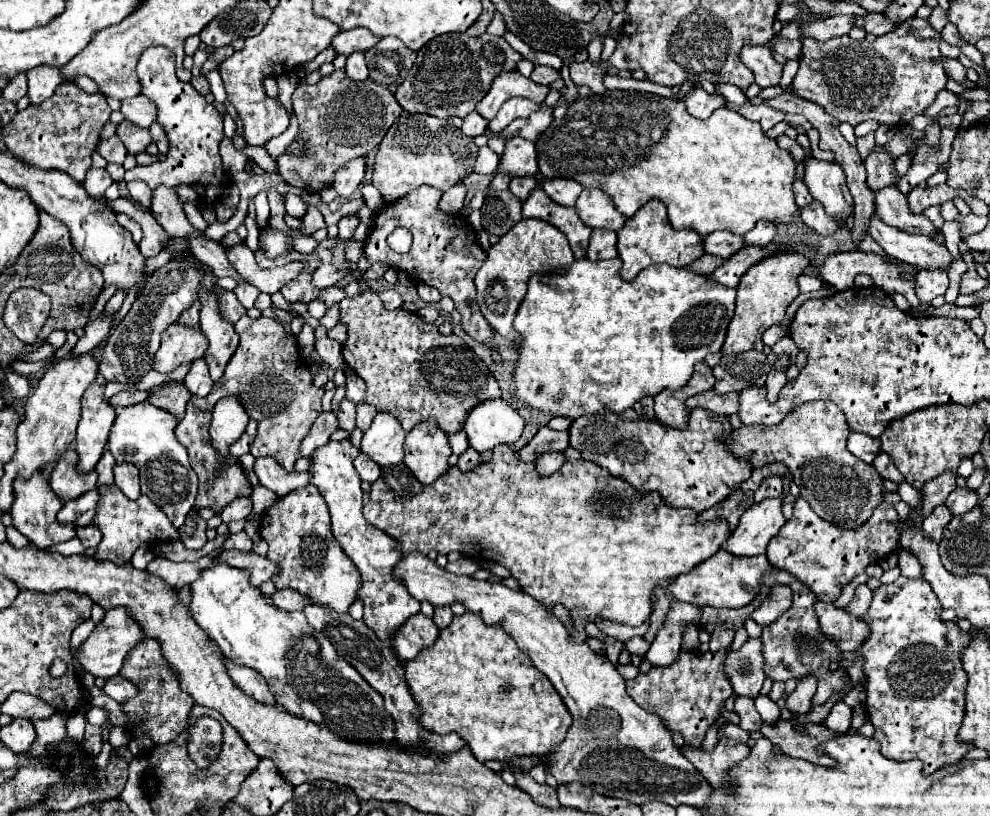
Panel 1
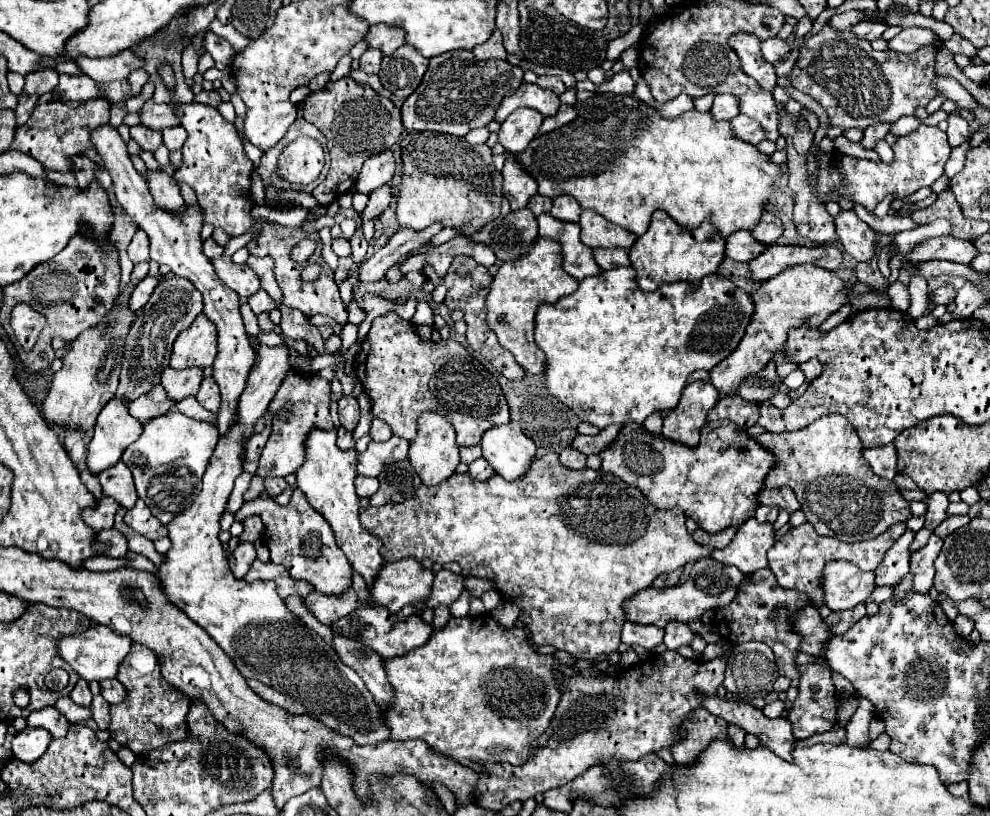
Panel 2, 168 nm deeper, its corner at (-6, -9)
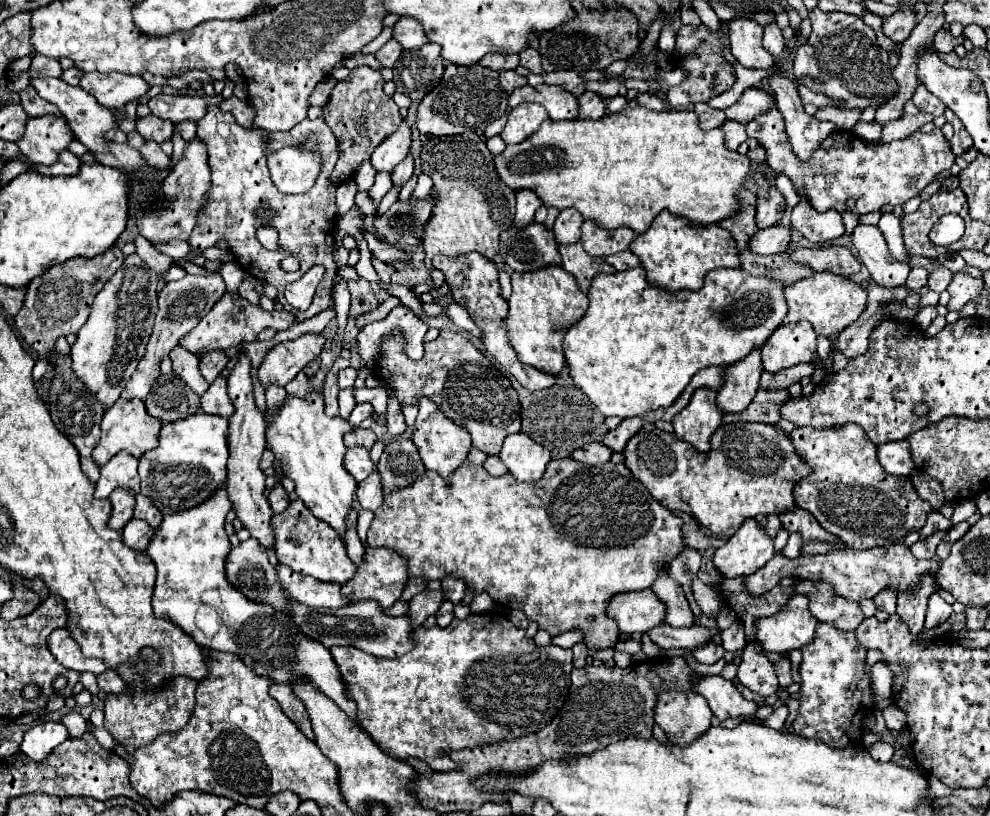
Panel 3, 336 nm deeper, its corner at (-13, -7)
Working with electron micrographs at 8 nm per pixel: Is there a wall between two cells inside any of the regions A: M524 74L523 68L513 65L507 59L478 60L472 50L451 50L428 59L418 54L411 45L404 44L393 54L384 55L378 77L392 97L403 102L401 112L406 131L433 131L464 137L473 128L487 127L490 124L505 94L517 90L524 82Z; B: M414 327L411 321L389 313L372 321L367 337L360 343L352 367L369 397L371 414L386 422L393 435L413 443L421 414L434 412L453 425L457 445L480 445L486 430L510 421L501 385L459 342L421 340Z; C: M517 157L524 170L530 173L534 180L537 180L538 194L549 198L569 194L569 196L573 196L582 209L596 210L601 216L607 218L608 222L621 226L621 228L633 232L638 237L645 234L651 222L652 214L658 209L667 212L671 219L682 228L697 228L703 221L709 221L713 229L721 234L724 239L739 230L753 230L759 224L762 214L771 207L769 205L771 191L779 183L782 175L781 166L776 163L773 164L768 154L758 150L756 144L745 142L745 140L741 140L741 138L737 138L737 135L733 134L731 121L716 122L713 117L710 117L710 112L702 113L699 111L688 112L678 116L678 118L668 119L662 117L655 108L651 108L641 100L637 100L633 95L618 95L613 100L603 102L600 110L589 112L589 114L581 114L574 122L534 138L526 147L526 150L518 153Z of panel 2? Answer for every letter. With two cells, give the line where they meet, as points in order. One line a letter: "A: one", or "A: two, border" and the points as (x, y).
A: two, border (429, 59), (420, 82), (402, 101)
B: one
C: one

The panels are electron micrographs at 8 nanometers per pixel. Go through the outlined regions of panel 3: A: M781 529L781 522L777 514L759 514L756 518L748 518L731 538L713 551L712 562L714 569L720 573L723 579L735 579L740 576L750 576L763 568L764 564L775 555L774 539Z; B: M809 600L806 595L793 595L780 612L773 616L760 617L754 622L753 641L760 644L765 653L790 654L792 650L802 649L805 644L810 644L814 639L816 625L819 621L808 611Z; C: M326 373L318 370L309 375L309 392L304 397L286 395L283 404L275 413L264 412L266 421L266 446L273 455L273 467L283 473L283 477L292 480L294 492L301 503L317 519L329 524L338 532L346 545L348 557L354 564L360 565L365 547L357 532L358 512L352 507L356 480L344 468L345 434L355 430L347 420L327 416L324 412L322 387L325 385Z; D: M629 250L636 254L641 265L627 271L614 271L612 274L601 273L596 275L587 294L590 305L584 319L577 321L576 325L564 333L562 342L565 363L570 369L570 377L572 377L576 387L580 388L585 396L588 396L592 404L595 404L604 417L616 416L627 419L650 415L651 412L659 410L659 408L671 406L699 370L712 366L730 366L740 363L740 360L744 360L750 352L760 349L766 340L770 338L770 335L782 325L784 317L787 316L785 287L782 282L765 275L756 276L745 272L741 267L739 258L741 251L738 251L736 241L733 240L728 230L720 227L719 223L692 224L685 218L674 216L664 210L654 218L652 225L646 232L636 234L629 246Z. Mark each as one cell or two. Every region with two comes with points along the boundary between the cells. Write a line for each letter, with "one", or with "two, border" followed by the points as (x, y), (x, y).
A: two, border (754, 518), (764, 532), (773, 539)
B: one
C: two, border (351, 506), (345, 516), (345, 531), (342, 538)
D: two, border (641, 264), (650, 282), (671, 290), (696, 290), (711, 269), (741, 267)

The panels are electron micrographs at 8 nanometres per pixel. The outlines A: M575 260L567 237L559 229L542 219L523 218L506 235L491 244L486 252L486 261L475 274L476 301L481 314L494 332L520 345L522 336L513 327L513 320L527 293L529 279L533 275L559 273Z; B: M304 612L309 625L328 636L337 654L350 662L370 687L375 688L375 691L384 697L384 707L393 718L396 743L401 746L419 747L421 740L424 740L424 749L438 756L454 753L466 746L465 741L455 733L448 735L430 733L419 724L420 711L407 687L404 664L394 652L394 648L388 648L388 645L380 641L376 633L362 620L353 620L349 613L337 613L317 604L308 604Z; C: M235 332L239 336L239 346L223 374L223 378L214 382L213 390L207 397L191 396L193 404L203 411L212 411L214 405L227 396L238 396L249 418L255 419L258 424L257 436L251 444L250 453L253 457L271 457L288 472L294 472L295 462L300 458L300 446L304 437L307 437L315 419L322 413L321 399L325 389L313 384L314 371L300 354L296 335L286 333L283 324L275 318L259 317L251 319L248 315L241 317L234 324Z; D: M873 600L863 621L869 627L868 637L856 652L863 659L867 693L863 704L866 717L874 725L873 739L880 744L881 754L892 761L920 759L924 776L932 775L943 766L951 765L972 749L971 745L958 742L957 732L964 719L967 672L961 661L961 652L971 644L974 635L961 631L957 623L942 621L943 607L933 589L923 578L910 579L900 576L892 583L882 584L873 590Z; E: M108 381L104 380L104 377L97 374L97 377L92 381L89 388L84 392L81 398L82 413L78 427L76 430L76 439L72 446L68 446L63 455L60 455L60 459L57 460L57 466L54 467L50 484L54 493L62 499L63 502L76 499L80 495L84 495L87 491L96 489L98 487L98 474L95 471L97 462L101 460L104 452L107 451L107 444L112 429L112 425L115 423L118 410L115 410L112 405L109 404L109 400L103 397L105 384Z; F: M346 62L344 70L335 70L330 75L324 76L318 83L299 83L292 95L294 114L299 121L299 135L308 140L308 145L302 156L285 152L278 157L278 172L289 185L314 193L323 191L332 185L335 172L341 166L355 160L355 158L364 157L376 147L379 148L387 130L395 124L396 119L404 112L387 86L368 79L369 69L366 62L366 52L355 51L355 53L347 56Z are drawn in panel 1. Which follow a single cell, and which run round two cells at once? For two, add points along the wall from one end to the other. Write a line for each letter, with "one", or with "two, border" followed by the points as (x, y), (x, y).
A: one
B: one
C: one
D: one
E: two, border (73, 445), (78, 458), (75, 466), (81, 472), (94, 470)
F: two, border (345, 70), (345, 73), (352, 79), (364, 80), (367, 78)

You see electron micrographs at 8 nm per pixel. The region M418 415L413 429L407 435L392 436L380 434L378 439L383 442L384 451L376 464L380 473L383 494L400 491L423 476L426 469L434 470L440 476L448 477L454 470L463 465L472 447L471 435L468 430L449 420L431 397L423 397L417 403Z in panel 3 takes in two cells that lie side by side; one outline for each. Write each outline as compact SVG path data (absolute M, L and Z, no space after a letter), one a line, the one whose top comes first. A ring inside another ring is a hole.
M423 397L417 403L418 415L410 430L410 435L414 445L418 448L418 453L426 469L434 470L440 476L448 477L454 470L463 465L472 447L471 435L468 430L458 426L453 420L449 420L440 407L431 397Z
M410 433L401 436L380 434L378 439L383 442L384 451L376 464L380 473L383 494L400 491L423 476L426 468L414 445Z

